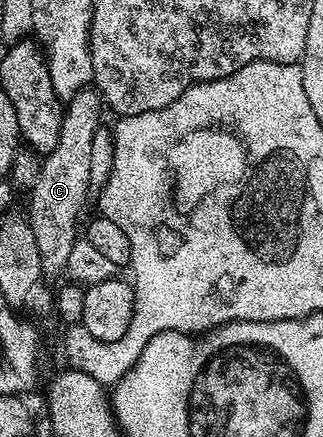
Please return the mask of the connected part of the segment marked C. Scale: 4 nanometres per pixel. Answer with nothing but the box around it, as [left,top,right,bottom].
[27,87,102,279]

